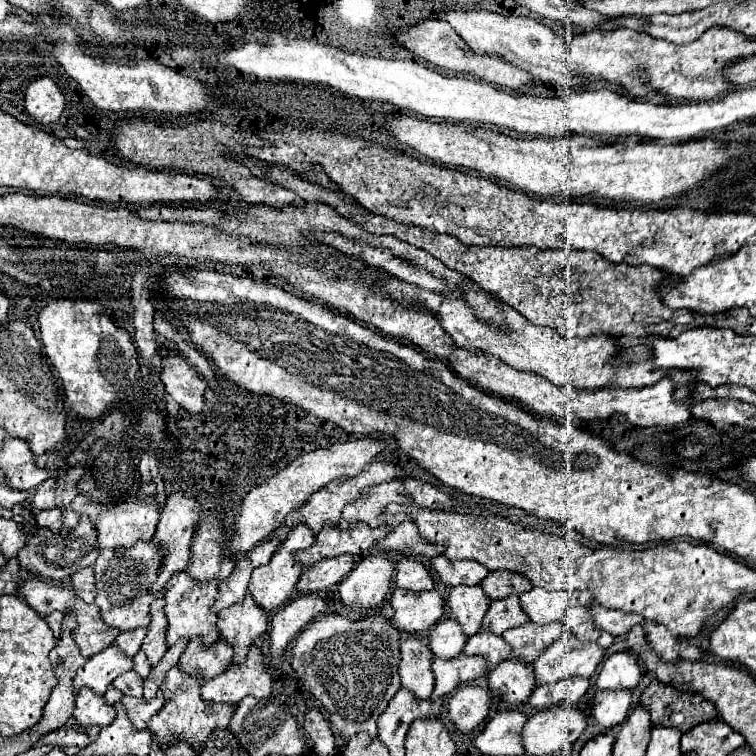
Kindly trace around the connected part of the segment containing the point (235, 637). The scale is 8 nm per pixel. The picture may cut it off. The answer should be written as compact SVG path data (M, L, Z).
M250 591L244 595L240 603L234 603L232 607L218 613L220 639L228 641L234 647L232 661L238 663L246 659L250 643L265 633L266 627L268 627L268 615L262 607L256 605Z

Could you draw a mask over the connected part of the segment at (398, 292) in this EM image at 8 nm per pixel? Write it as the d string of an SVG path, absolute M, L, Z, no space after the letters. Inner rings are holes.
M382 277L376 285L376 291L384 291L392 299L400 303L412 303L420 305L424 309L430 309L436 313L436 319L440 319L440 325L444 331L454 339L454 343L460 343L460 347L470 351L488 351L488 355L496 355L504 363L522 369L522 371L536 371L538 375L546 377L548 381L556 385L576 385L584 389L600 389L600 387L640 387L640 385L654 385L664 375L670 375L676 383L676 397L688 399L688 387L686 381L694 379L692 371L654 371L652 369L652 355L646 347L632 347L620 351L616 347L616 341L610 335L592 335L586 339L564 339L550 327L538 327L532 325L524 315L514 311L512 307L504 305L500 299L500 307L504 311L508 327L504 331L488 327L488 323L480 323L480 319L472 319L472 311L464 307L464 301L460 295L456 299L444 299L444 295L436 295L434 291L420 289L416 285L410 285L406 281L394 279L394 277Z

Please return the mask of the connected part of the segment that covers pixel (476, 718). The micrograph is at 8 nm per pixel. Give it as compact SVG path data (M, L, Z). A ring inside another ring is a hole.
M464 685L450 699L450 721L464 733L474 731L488 715L492 695L484 687Z

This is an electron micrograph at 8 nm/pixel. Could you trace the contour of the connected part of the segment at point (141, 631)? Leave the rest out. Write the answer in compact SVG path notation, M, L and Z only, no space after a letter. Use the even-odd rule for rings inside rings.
M138 627L138 629L130 629L130 631L120 633L114 643L116 643L120 649L124 649L126 655L134 657L134 655L138 653L144 637L146 637L146 627Z

